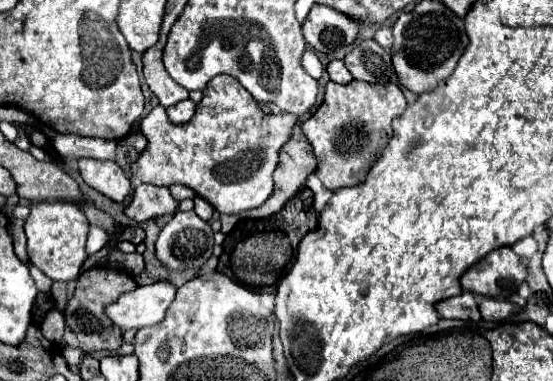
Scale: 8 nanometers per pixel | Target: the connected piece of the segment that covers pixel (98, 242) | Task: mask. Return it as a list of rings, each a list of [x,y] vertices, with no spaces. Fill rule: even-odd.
[[[89,225],[89,239],[87,239],[87,255],[93,255],[97,251],[101,251],[105,245],[107,245],[109,237],[103,229],[95,227],[95,225]]]

